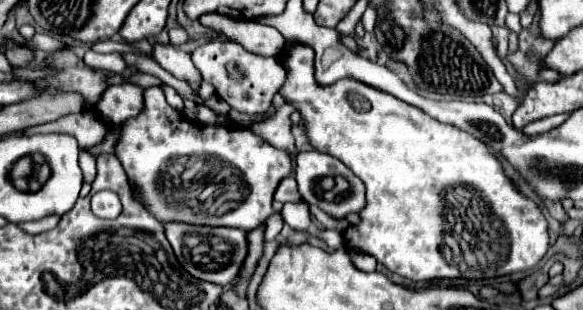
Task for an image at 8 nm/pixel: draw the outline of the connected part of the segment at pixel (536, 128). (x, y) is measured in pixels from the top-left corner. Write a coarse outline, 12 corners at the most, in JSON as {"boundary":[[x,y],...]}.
{"boundary":[[551,116],[537,122],[527,124],[523,132],[541,134],[545,130],[559,126],[565,118]]}

